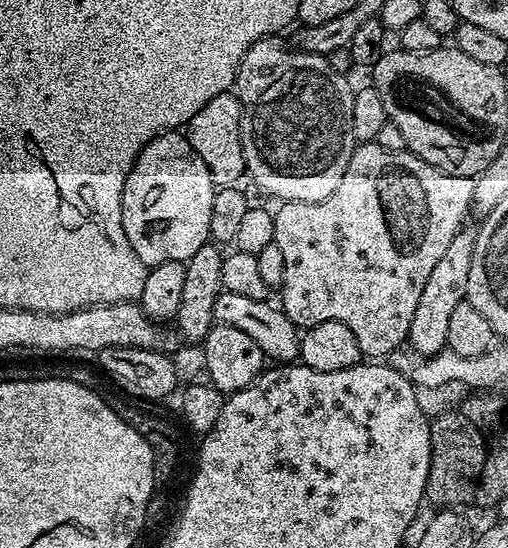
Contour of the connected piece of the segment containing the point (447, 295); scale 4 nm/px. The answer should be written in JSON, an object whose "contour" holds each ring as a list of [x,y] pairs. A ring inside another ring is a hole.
{"contour":[[[465,227],[454,239],[450,239],[450,247],[438,259],[430,279],[426,279],[426,288],[418,298],[418,307],[414,310],[414,319],[410,319],[410,331],[407,344],[411,352],[417,355],[431,355],[439,353],[448,344],[446,339],[450,327],[450,318],[458,307],[467,298],[466,283],[470,283],[470,259],[474,255],[476,246],[476,229]]]}

